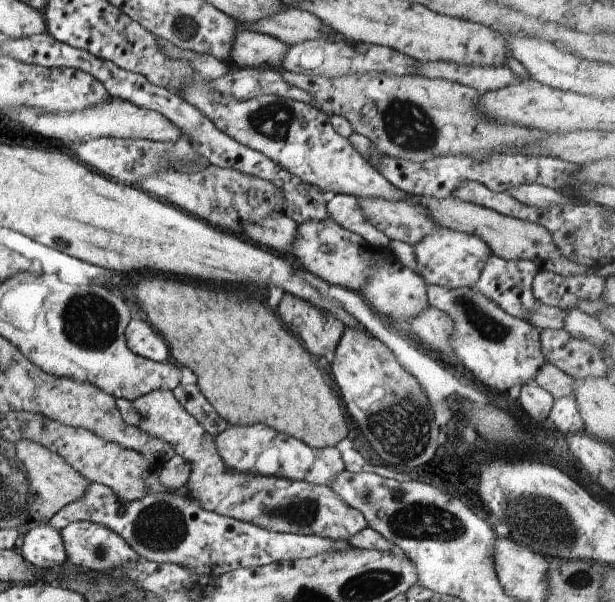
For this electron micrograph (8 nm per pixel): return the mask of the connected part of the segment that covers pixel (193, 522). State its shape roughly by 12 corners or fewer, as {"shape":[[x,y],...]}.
{"shape":[[89,483],[48,524],[106,526],[142,559],[203,578],[352,552],[270,533],[182,492],[124,502]]}

